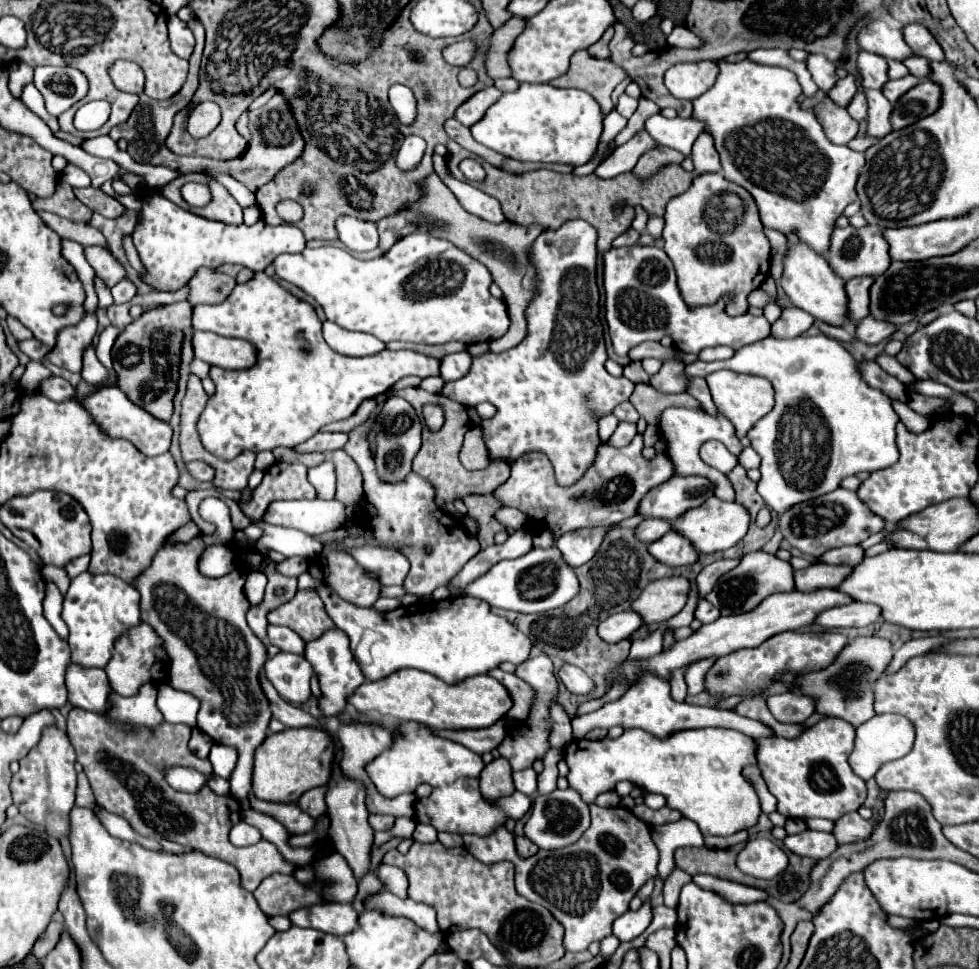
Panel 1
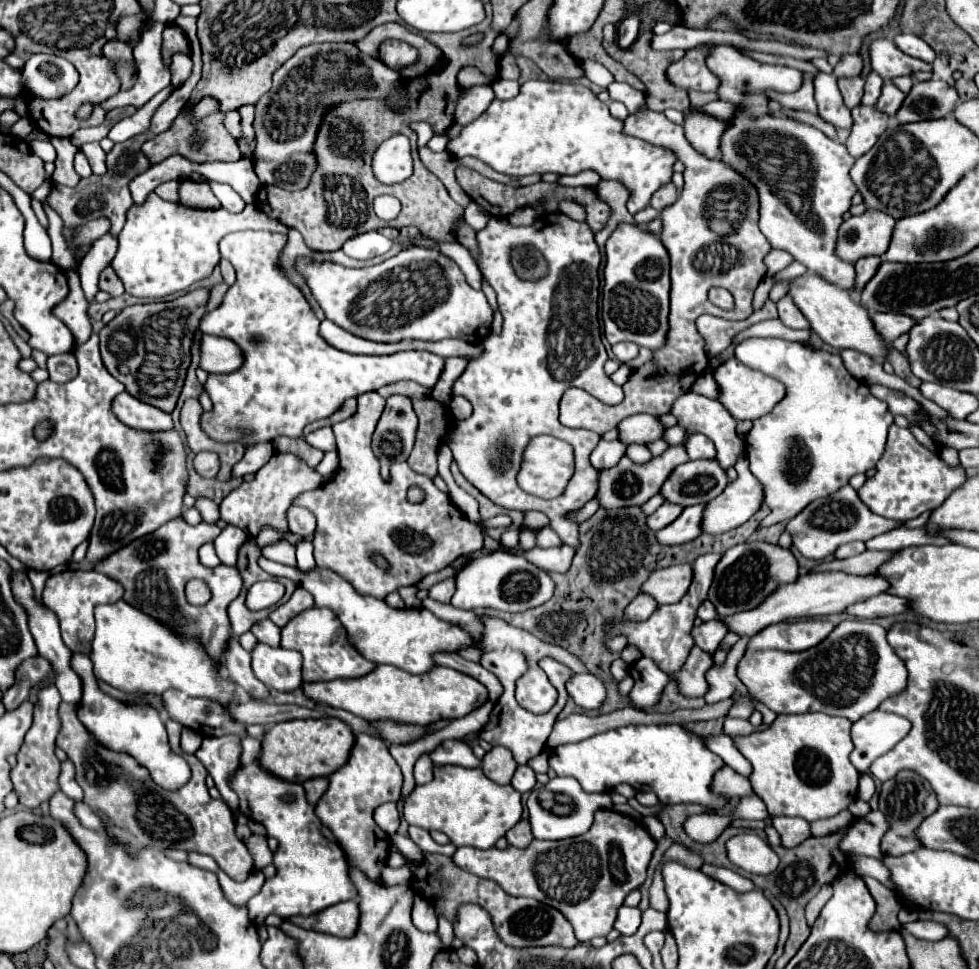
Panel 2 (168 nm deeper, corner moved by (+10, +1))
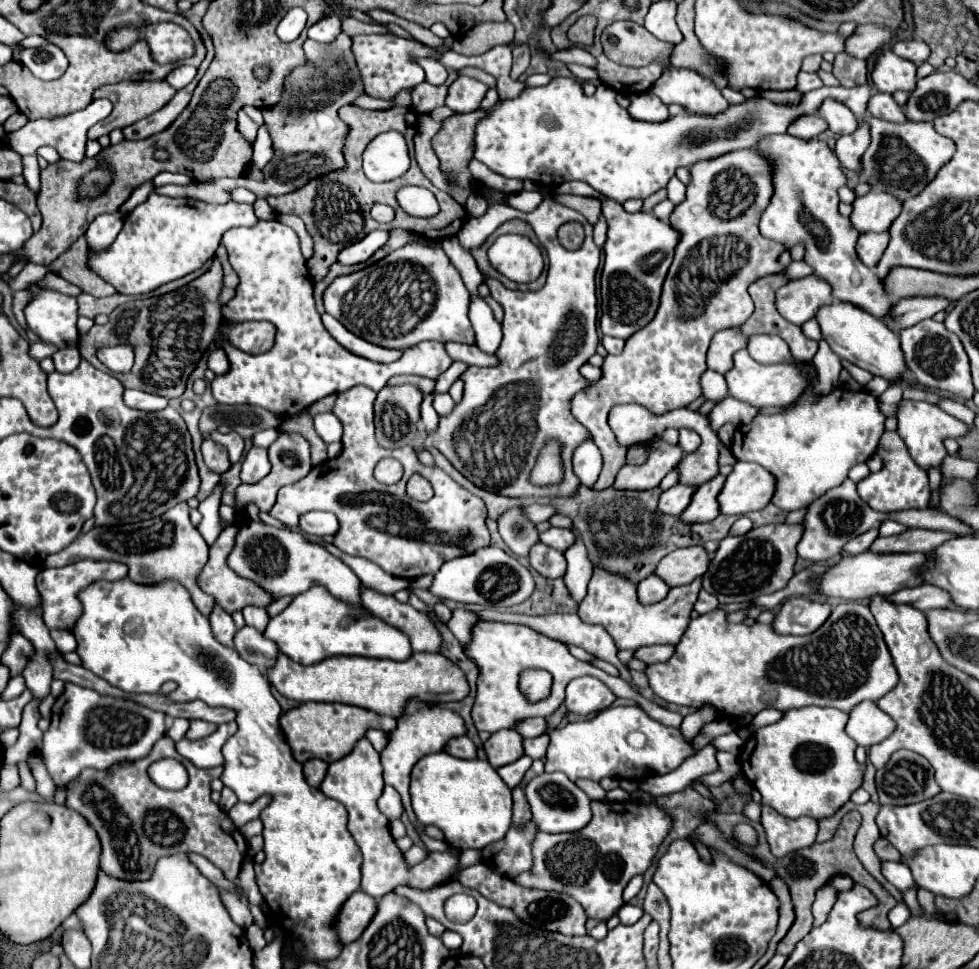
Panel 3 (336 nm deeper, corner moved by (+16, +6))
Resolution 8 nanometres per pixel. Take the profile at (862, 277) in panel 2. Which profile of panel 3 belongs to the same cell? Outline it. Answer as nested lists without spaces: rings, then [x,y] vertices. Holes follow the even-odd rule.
[[[862,233],[856,243],[856,253],[858,253],[860,261],[866,267],[874,269],[876,263],[880,261],[884,249],[888,247],[888,239],[890,239],[888,233]]]

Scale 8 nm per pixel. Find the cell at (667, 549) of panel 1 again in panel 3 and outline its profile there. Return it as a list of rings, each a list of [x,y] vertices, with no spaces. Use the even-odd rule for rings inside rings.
[[[716,475],[712,481],[700,485],[694,495],[690,505],[680,513],[680,521],[684,523],[706,523],[718,517],[718,501],[716,495],[720,493],[722,485],[724,485],[724,475]]]

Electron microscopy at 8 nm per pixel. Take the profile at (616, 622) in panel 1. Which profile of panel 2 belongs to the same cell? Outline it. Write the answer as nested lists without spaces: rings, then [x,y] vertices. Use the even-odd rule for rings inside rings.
[[[638,594],[626,608],[624,616],[628,620],[646,620],[650,618],[650,614],[658,608],[658,602],[654,598],[650,598],[650,594]]]

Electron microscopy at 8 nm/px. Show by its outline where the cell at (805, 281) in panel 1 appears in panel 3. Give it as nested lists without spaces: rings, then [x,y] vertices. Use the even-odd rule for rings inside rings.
[[[834,301],[830,305],[822,305],[816,313],[816,319],[822,329],[822,339],[828,341],[828,345],[840,359],[850,361],[874,375],[882,375],[888,381],[894,381],[894,379],[906,381],[906,375],[904,375],[906,365],[904,365],[902,349],[900,349],[900,339],[880,319],[876,319],[868,311],[858,309],[856,305],[844,303],[844,301]]]

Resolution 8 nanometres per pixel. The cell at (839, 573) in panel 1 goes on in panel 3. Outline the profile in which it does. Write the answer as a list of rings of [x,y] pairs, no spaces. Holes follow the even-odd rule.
[[[908,529],[902,535],[878,537],[868,551],[874,555],[876,553],[878,555],[880,553],[928,553],[952,537],[956,535],[940,533],[940,531],[926,531],[926,529]]]

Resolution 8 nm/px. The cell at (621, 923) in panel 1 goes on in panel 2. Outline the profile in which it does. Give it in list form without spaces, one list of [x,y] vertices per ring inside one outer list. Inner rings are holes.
[[[622,906],[618,910],[618,920],[614,924],[614,928],[620,934],[634,934],[640,926],[640,910],[638,908],[630,908],[630,906]]]

